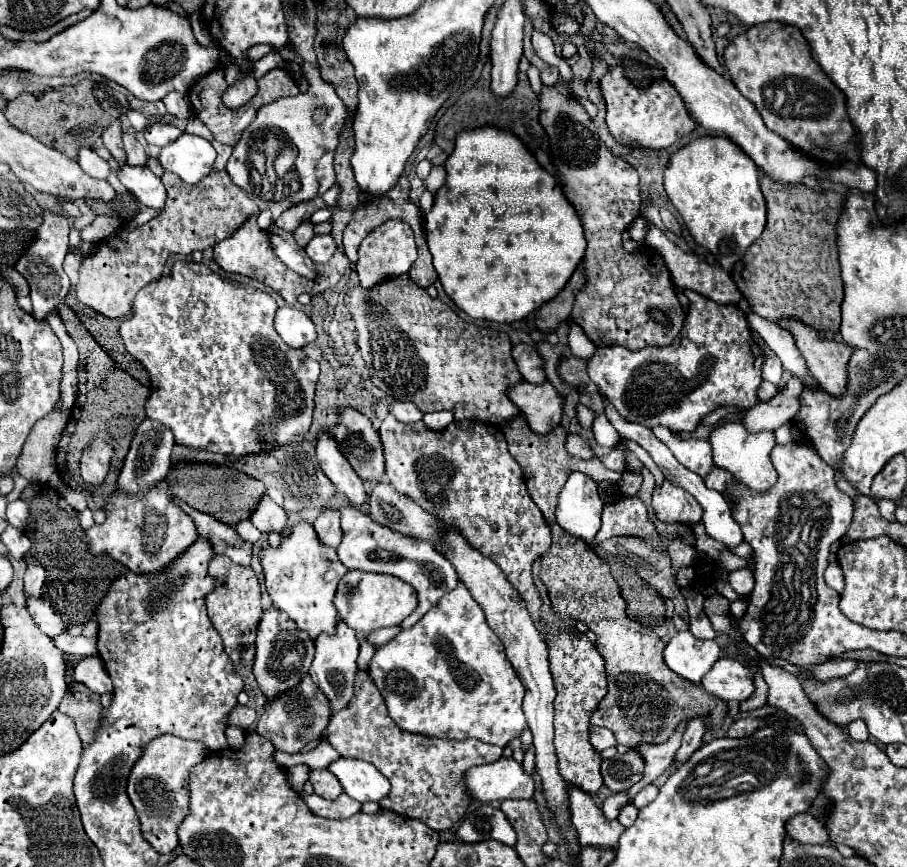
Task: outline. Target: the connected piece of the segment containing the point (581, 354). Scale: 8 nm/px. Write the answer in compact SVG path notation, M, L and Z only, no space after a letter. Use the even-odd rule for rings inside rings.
M570 325L570 335L568 335L568 345L572 349L572 353L582 359L584 363L592 357L592 353L596 351L594 343L586 337L586 333L582 331L582 327L578 325Z

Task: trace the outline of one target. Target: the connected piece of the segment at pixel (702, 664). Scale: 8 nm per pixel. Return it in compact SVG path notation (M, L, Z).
M690 631L676 633L664 649L664 661L668 663L668 667L696 685L718 659L720 659L718 643L696 639Z

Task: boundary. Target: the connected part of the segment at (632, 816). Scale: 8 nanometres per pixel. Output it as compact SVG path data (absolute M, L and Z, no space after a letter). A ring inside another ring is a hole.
M628 803L620 815L618 815L618 821L624 825L624 827L630 827L634 821L636 821L636 815L638 815L638 809L634 807L634 803Z

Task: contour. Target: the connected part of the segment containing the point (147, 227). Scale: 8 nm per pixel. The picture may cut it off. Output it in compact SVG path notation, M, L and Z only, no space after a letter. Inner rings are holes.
M214 169L196 185L188 185L174 173L166 171L162 175L162 183L166 183L164 187L168 189L168 199L166 209L160 217L134 229L120 225L120 229L116 229L112 237L96 245L96 251L92 255L82 259L78 271L80 279L76 285L78 301L108 319L120 319L131 312L132 299L136 297L136 293L144 285L160 279L168 255L190 255L194 251L214 247L224 237L230 237L250 215L260 213L260 209L256 209L256 203L230 181L228 171ZM188 187L192 187L192 205L188 203Z

